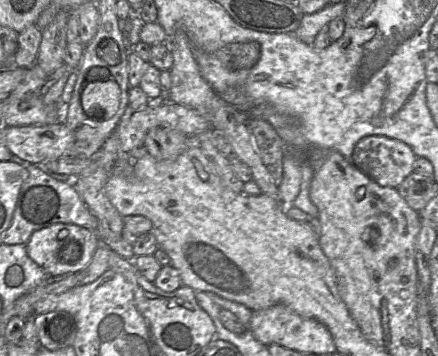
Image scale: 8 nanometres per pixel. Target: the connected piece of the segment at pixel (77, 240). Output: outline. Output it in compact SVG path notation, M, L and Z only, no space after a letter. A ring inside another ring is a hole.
M56 223L32 233L25 244L29 258L41 267L48 276L77 273L91 260L100 245L97 233L75 224Z

